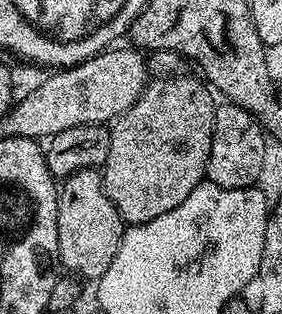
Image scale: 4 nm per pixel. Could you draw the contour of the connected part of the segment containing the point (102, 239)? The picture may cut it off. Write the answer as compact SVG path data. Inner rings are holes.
M84 168L78 172L72 172L70 176L64 177L60 181L57 193L57 233L59 234L57 259L60 267L65 268L66 273L85 282L100 280L103 274L107 274L107 266L111 266L115 254L119 254L119 242L123 238L126 227L119 210L105 192L105 181L98 169Z

